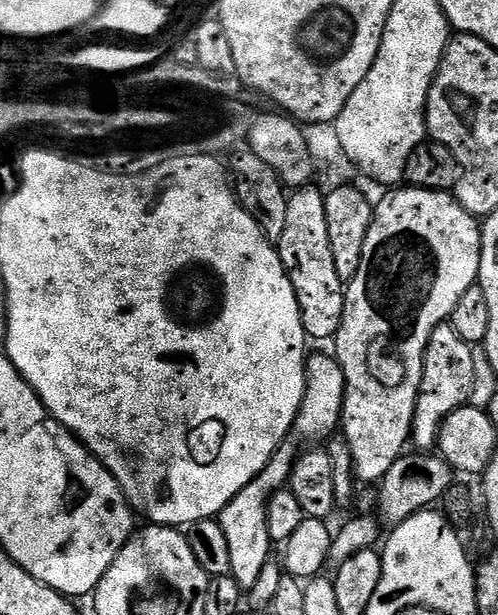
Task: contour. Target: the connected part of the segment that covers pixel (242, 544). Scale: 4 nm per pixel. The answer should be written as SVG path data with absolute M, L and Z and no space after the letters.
M287 440L278 447L270 457L268 464L241 492L222 509L216 521L224 528L224 537L228 539L228 549L232 555L232 568L230 573L240 583L243 591L250 591L252 584L260 580L260 571L266 562L271 561L272 543L268 536L268 500L276 491L283 489L290 481L290 473L294 467L294 460L300 450Z

